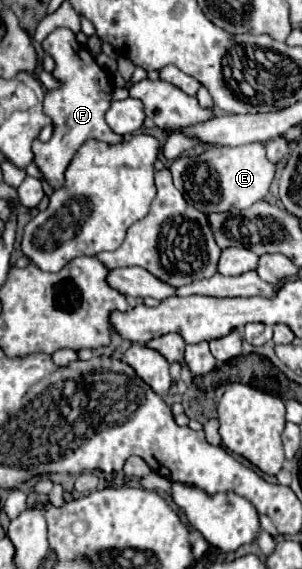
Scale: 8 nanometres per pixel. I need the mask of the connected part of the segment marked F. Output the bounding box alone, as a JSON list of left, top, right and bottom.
[33,28,125,190]

